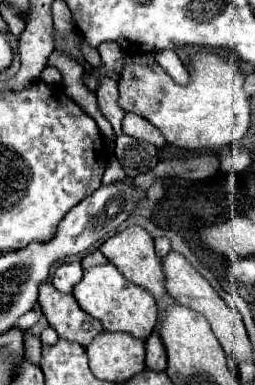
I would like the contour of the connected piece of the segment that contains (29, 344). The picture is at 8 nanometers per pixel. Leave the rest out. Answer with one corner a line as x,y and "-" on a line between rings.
24,331
24,353
26,353
26,357
28,357
32,363
36,363
36,365
40,365
40,357
42,357
40,347
42,347
40,339
34,337
30,331

